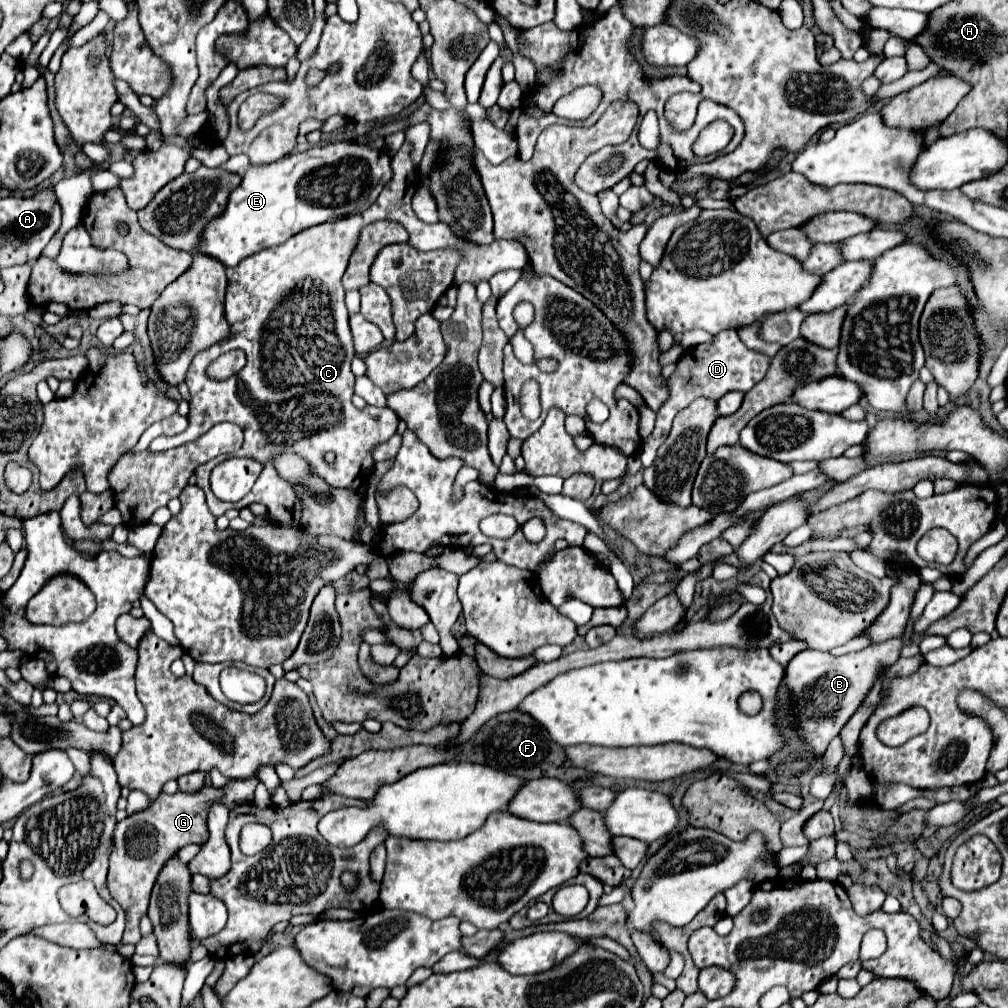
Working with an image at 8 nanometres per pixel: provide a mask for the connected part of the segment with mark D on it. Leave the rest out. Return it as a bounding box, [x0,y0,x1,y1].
[639,330,769,468]

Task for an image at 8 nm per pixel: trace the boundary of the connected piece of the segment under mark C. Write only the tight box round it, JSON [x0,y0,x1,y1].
[149,140,529,526]

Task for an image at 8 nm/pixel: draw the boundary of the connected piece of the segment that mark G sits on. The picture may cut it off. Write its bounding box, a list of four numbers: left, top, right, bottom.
[107,778,259,944]

